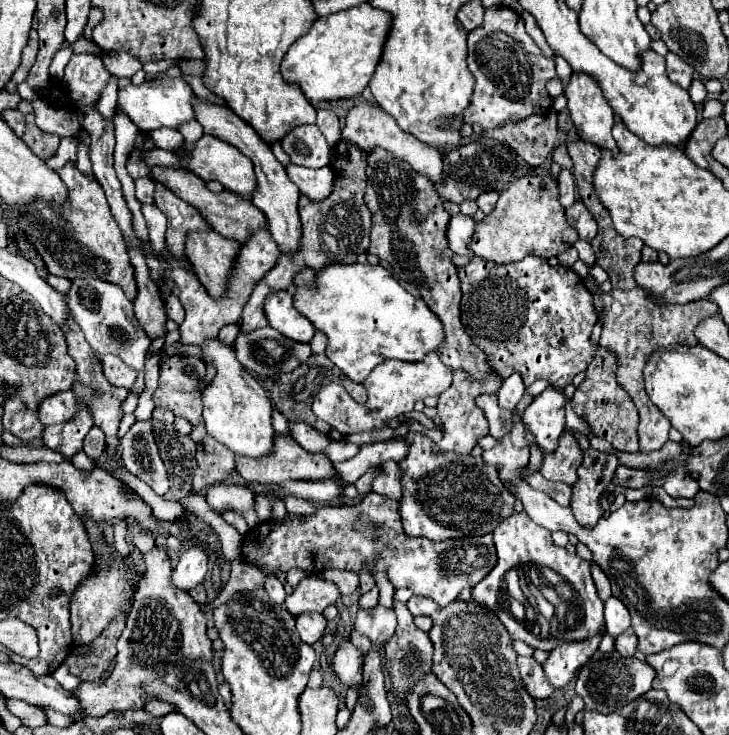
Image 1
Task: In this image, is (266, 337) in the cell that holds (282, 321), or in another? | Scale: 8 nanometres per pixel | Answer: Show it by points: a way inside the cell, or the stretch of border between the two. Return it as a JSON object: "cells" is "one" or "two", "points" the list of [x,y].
{"cells":"two","points":[[269,326],[276,329],[276,331],[279,331],[282,335],[284,335],[284,337],[288,337],[289,340],[297,341],[298,343],[310,344]]}

